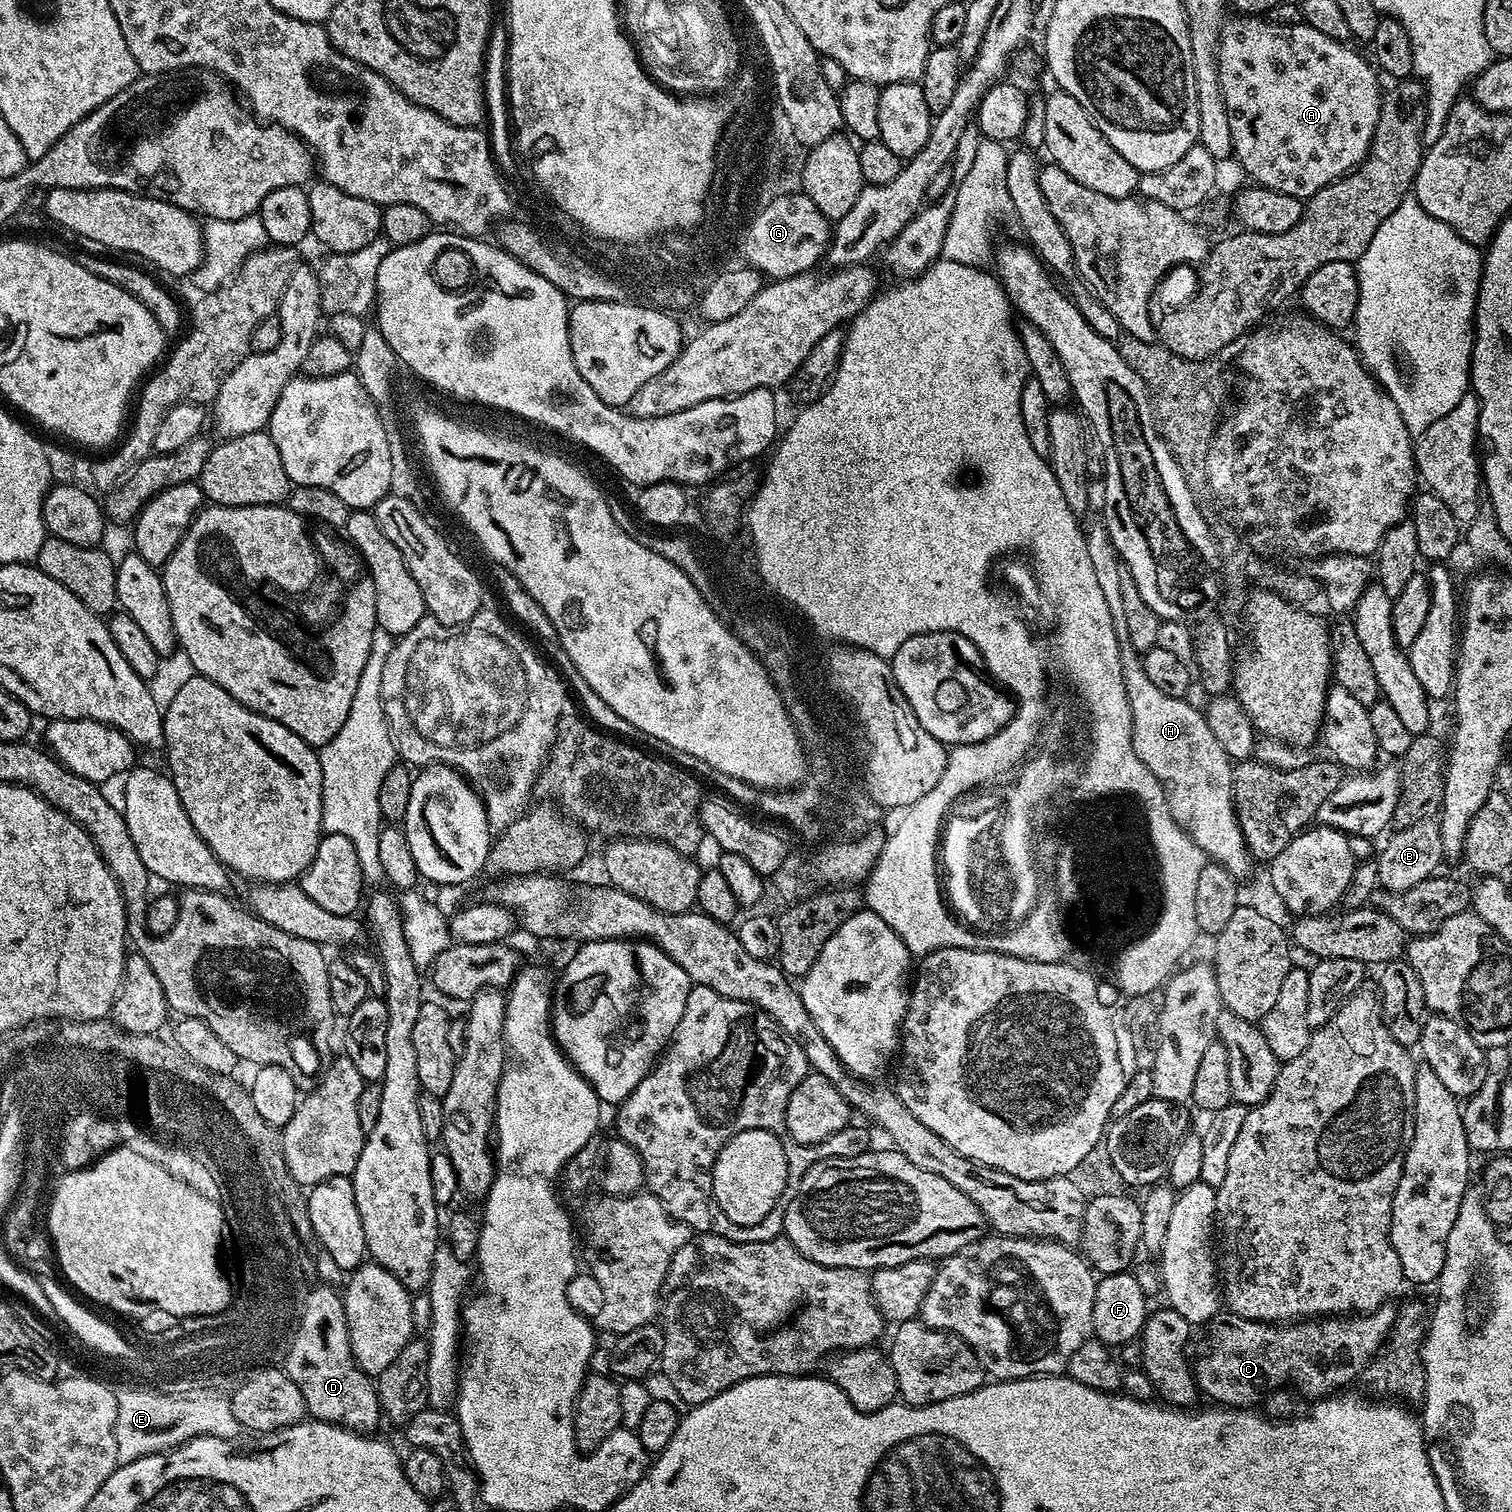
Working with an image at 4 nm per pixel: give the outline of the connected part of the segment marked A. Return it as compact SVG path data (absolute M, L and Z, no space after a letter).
M1258 16L1235 19L1225 19L1219 25L1218 55L1216 57L1218 82L1222 86L1222 98L1226 102L1226 110L1230 118L1230 134L1234 138L1234 146L1232 147L1234 156L1257 185L1273 188L1275 192L1290 194L1291 196L1301 198L1312 196L1328 184L1334 183L1338 177L1345 176L1352 169L1358 167L1363 162L1364 157L1367 156L1380 117L1380 105L1382 103L1381 77L1378 75L1377 69L1367 59L1364 61L1354 49L1348 48L1352 46L1349 46L1345 41L1330 38L1326 34L1318 34L1318 30L1314 30L1309 24L1272 24L1266 18Z

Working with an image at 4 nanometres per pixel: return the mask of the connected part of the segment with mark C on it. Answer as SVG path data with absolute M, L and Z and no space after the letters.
M1391 1303L1363 1314L1330 1316L1321 1320L1301 1318L1295 1322L1247 1320L1230 1311L1221 1310L1217 1316L1210 1317L1197 1332L1195 1329L1191 1333L1186 1345L1188 1364L1192 1368L1192 1377L1196 1379L1197 1389L1212 1399L1209 1401L1220 1406L1248 1410L1259 1405L1273 1390L1288 1385L1300 1396L1323 1398L1347 1389L1351 1385L1348 1383L1363 1373L1369 1360L1385 1347L1395 1320L1396 1308Z

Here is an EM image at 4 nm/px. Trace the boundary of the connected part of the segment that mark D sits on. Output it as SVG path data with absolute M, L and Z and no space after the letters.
M313 1286L305 1298L298 1329L302 1330L302 1364L287 1364L289 1378L302 1390L308 1416L352 1432L372 1434L382 1413L373 1377L356 1364L350 1346L344 1297L335 1287Z

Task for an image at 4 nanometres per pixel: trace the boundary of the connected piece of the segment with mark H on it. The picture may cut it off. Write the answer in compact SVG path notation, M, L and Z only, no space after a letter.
M1103 521L1087 525L1087 553L1093 563L1098 586L1105 595L1106 606L1114 622L1119 640L1122 678L1126 685L1127 701L1133 718L1133 746L1139 760L1164 786L1168 808L1175 821L1213 863L1223 866L1237 880L1245 879L1252 870L1252 859L1245 846L1244 835L1237 822L1233 806L1233 763L1214 737L1203 712L1155 689L1147 677L1141 655L1133 648L1123 613L1122 561L1113 546Z

